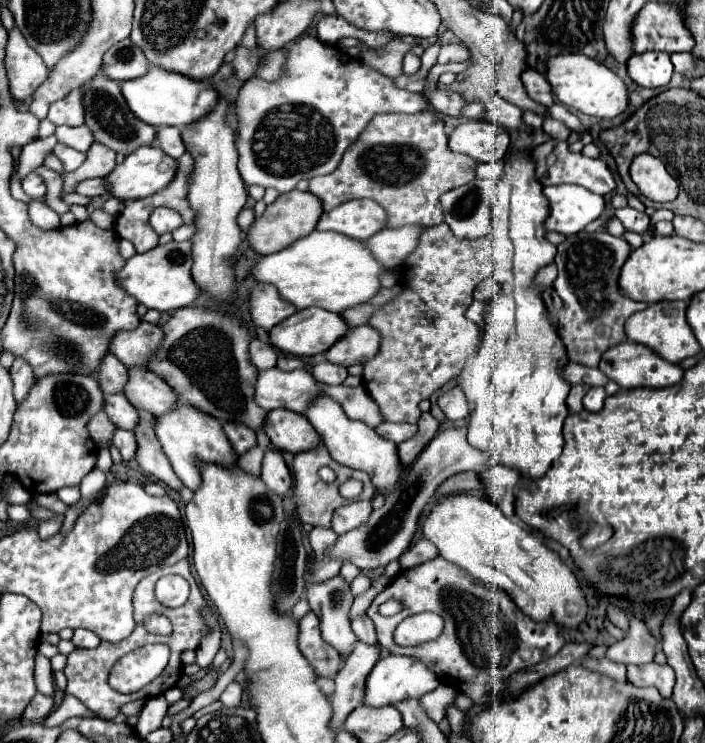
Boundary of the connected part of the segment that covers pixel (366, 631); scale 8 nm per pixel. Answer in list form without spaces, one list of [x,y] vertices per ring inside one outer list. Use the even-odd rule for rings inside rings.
[[[366,614],[360,616],[360,618],[356,618],[356,620],[352,622],[352,630],[354,630],[354,634],[356,634],[356,638],[358,638],[360,642],[366,642],[366,644],[378,646],[374,624],[372,624],[372,620],[370,620]]]

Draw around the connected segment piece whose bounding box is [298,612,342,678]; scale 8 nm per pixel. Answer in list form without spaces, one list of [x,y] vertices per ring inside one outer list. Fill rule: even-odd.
[[[314,612],[306,614],[300,620],[298,648],[318,676],[334,678],[338,674],[342,658],[340,658],[340,654],[336,654],[336,650],[332,650],[332,646],[328,646],[320,638],[320,626],[318,626],[318,618]]]

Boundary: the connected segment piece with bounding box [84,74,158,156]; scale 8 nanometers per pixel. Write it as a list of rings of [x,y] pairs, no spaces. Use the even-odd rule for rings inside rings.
[[[98,74],[90,80],[90,84],[84,86],[84,108],[86,108],[86,126],[92,130],[94,140],[112,148],[114,152],[120,152],[124,156],[132,154],[140,146],[152,146],[156,140],[156,126],[148,126],[146,122],[140,122],[124,102],[124,96],[120,94],[118,82],[112,82],[104,74]]]

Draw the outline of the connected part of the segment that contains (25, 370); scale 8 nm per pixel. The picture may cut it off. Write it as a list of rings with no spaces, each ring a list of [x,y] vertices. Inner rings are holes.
[[[16,358],[10,368],[10,374],[14,380],[14,398],[16,398],[16,402],[22,402],[26,398],[30,386],[34,384],[32,366],[28,366],[28,362],[24,362],[22,358]]]

